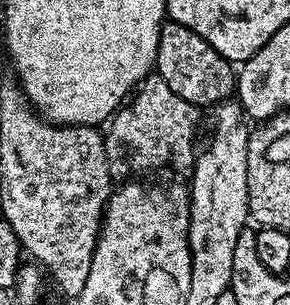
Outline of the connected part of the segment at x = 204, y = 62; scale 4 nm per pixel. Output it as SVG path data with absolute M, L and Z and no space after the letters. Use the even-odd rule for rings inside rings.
M172 21L161 28L155 74L167 81L167 89L171 89L175 97L183 97L183 101L191 101L199 109L212 109L218 103L232 100L237 89L234 64L211 49L199 33Z

